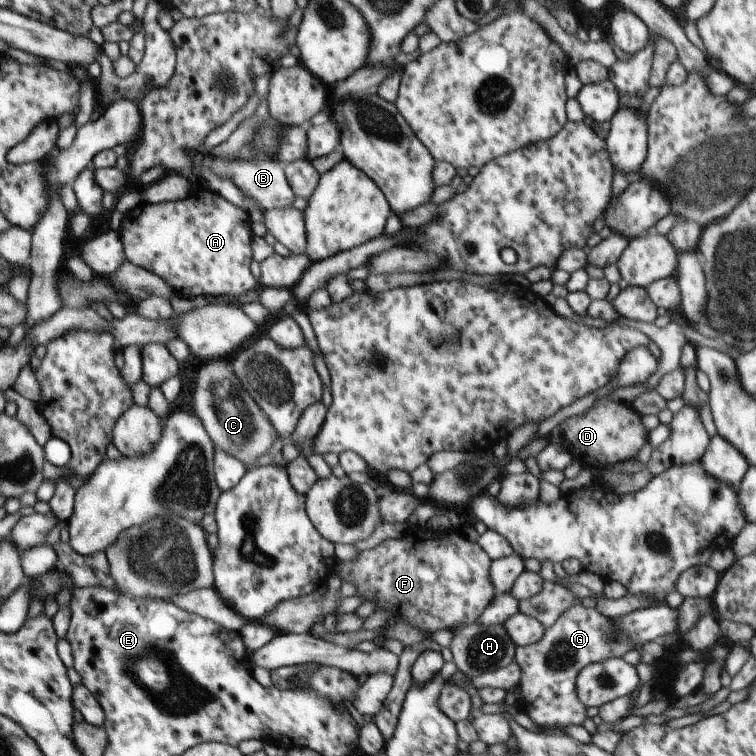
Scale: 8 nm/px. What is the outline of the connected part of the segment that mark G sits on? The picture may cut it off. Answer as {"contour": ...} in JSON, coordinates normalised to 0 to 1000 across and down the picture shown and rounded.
{"contour":[[[770,796],[759,798],[750,804],[738,820],[721,832],[720,841],[706,852],[681,857],[681,873],[690,885],[687,910],[693,929],[694,943],[706,954],[706,958],[721,964],[725,972],[751,972],[745,971],[749,962],[755,959],[770,959],[775,947],[776,934],[765,923],[762,913],[762,901],[765,890],[779,878],[800,874],[810,869],[823,869],[833,860],[845,856],[831,843],[813,843],[813,831],[811,820],[799,815],[786,802],[775,802]]]}

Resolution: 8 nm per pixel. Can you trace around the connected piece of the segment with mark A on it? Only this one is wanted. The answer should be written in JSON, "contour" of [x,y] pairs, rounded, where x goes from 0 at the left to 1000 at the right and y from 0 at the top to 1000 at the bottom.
{"contour":[[[259,249],[246,265],[185,269],[164,284],[156,308],[167,344],[222,373],[234,390],[246,394],[313,393],[343,380],[343,373],[331,358],[335,344],[332,296],[332,286],[324,278],[280,251]]]}

